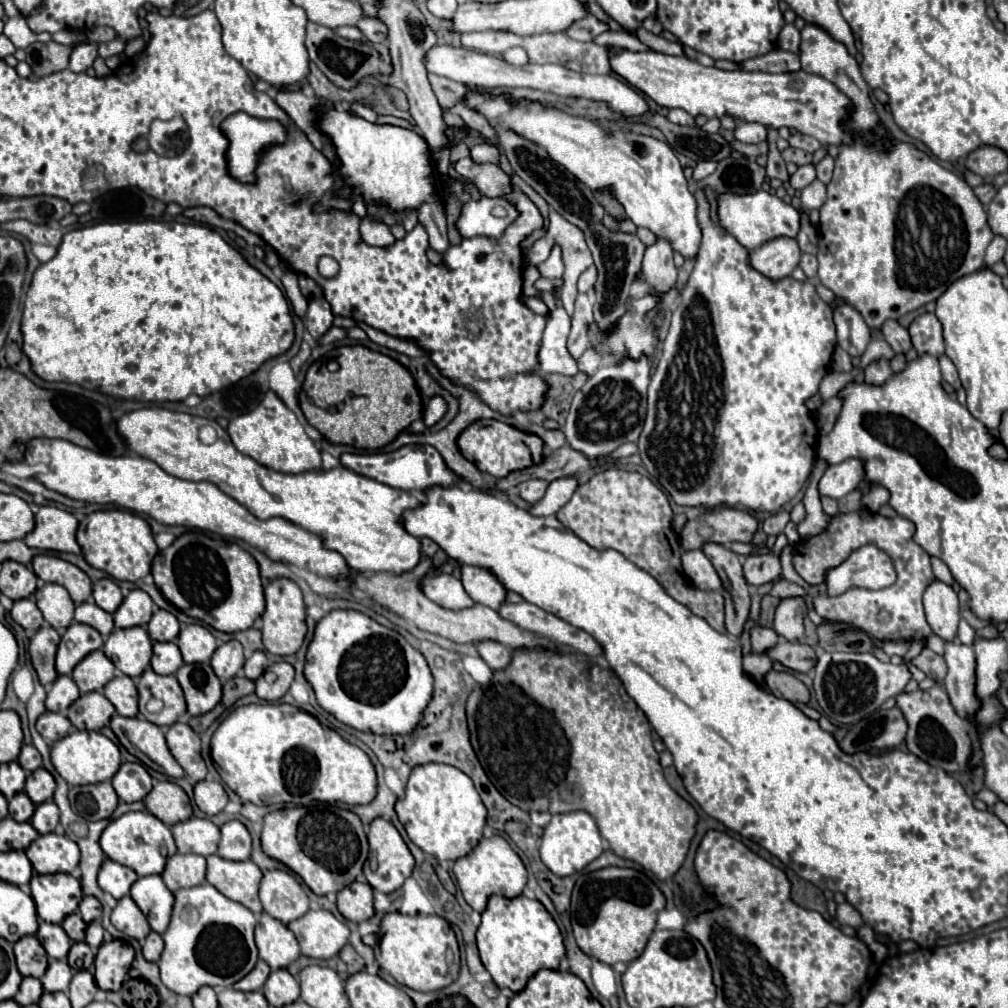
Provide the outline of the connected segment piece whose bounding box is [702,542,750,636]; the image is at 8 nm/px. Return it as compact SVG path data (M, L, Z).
M714 542L704 544L702 552L714 564L724 584L722 594L726 600L726 630L732 636L740 636L744 628L744 608L750 608L750 586L742 574L742 560L728 548Z

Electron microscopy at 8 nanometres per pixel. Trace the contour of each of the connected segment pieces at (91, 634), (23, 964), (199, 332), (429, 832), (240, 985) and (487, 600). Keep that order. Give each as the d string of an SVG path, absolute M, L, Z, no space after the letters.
M72 622L62 636L62 642L56 652L56 670L58 674L70 674L74 666L94 650L100 650L104 640L98 630L88 624Z
M22 936L16 944L14 944L14 954L16 954L16 964L22 976L34 976L34 978L42 978L48 966L48 958L42 956L40 960L36 960L36 956L40 956L42 944L36 936Z
M120 222L120 224L94 224L86 228L76 228L64 234L58 252L52 260L40 264L34 272L32 284L26 292L24 312L22 312L22 352L28 356L32 372L46 382L68 382L78 384L88 390L96 390L114 398L140 400L140 402L180 402L190 394L210 396L244 376L250 376L268 358L286 352L294 342L294 324L290 316L290 306L282 290L252 268L230 244L226 244L220 234L212 228L200 224L180 224L180 222Z
M436 762L412 768L404 798L396 802L396 814L410 840L438 862L466 856L482 838L482 828L486 824L486 806L472 780L462 770Z
M258 960L256 968L254 968L246 978L242 978L240 982L236 982L236 984L234 984L234 988L236 988L236 990L246 990L246 992L260 990L260 988L264 986L264 982L268 980L270 972L272 972L272 970L270 970L270 966L268 966L264 960Z
M462 566L462 584L470 598L478 604L498 610L506 600L506 588L502 582L480 566Z

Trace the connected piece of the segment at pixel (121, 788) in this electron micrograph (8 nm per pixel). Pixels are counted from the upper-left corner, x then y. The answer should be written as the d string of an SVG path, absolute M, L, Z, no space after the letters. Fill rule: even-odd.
M124 762L116 776L112 778L112 786L120 800L138 802L144 800L152 790L152 776L146 772L142 764Z

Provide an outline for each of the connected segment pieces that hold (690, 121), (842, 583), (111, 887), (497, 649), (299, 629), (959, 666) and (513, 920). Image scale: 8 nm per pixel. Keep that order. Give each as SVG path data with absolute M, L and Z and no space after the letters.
M672 108L668 112L668 120L674 122L674 124L682 124L682 126L694 126L694 118L688 112L680 110L680 108Z
M864 544L850 552L850 556L826 572L828 596L840 596L850 588L882 590L896 582L892 558L876 544Z
M106 860L100 868L100 874L98 874L98 884L104 892L112 894L114 898L122 898L130 892L130 886L136 882L136 872L118 864L118 862L112 862L112 860Z
M486 640L486 642L476 644L476 648L478 648L478 654L484 658L484 662L492 670L504 670L512 660L512 650L502 646L502 644L498 644L498 642Z
M276 578L264 588L266 610L262 614L262 642L268 652L278 656L294 654L306 636L306 606L302 600L302 592L294 580Z
M958 640L944 642L944 660L948 664L948 674L944 684L950 702L962 718L968 718L980 706L974 694L974 684L976 684L974 650L972 646L960 644Z
M490 896L482 922L476 932L476 942L480 950L480 960L484 968L490 972L498 988L510 988L512 992L520 992L526 982L540 968L558 968L566 950L562 944L560 928L548 910L538 902L526 896L506 898L506 896Z

